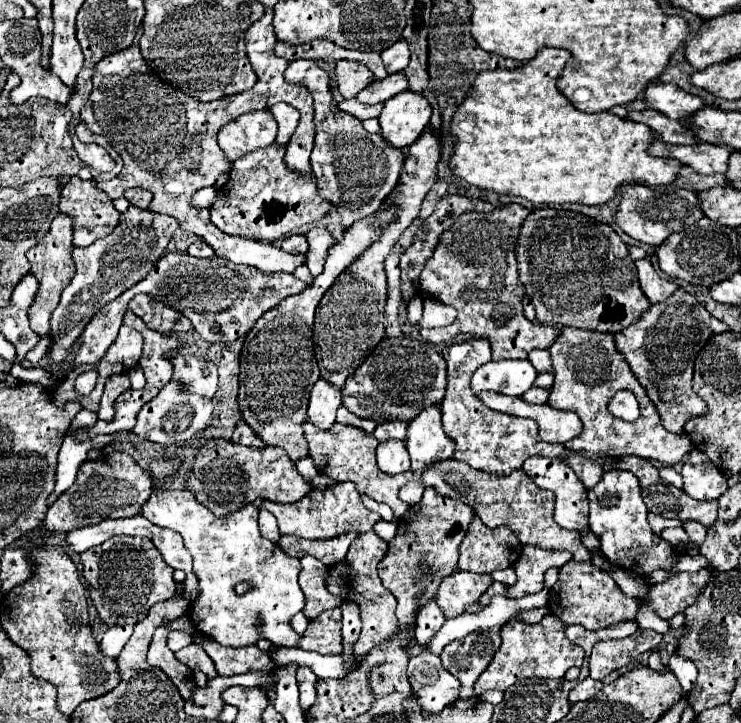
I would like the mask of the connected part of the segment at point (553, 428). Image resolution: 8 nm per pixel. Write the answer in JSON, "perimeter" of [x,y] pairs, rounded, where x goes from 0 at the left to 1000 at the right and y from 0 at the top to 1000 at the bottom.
{"perimeter":[[[727,559],[727,562],[660,562],[665,567],[703,575],[703,578],[717,578],[727,589],[727,603],[735,611],[744,614],[762,614],[773,609],[776,603],[784,600],[784,581],[779,578],[776,570],[760,570],[741,564],[741,559]]]}

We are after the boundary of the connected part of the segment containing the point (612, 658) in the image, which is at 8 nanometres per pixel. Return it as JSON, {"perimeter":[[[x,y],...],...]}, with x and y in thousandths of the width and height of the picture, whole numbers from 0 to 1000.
{"perimeter":[[[860,871],[854,880],[838,885],[806,888],[795,910],[795,935],[800,941],[814,941],[827,927],[846,921],[862,905],[876,902],[892,891],[892,877],[881,871]]]}

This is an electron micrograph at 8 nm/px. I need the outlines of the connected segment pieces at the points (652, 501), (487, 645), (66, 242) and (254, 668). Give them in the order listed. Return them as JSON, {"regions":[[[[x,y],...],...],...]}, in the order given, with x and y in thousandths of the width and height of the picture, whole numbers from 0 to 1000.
{"regions":[[[[843,631],[843,633],[835,633],[835,647],[852,650],[862,661],[868,692],[870,692],[876,708],[889,711],[895,716],[914,716],[919,722],[938,719],[938,722],[946,722],[954,730],[960,730],[968,722],[968,705],[970,705],[970,694],[968,692],[935,692],[935,689],[930,689],[922,678],[916,678],[916,675],[895,667],[889,661],[889,656],[887,656],[887,647],[879,639],[857,633],[857,631]]],[[[673,866],[663,871],[646,871],[633,877],[625,885],[614,885],[603,891],[595,902],[598,921],[622,943],[619,965],[638,965],[641,963],[641,943],[649,929],[660,921],[663,910],[668,907],[676,882]]],[[[80,296],[72,310],[69,310],[69,318],[50,335],[50,340],[45,340],[39,349],[36,349],[36,357],[42,362],[42,379],[53,385],[55,390],[55,398],[47,409],[47,418],[42,420],[42,429],[39,429],[39,445],[42,445],[42,456],[53,465],[61,465],[66,462],[66,443],[69,443],[69,434],[72,429],[77,426],[80,420],[80,409],[82,404],[93,396],[93,387],[99,387],[99,376],[101,376],[101,365],[99,365],[99,357],[96,357],[96,349],[99,349],[99,304],[88,296]]],[[[274,885],[271,893],[290,916],[290,927],[296,935],[312,938],[320,932],[352,929],[358,938],[366,938],[371,929],[368,913],[358,902],[352,902],[344,891],[325,896],[306,896],[293,891],[290,885]]]]}

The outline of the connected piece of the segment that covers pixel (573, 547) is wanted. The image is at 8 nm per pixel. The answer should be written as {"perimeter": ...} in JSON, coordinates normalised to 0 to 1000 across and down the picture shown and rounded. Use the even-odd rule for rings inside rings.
{"perimeter":[[[592,636],[587,645],[574,647],[568,656],[571,672],[587,675],[595,686],[606,686],[633,697],[641,711],[660,730],[687,728],[706,755],[725,755],[735,761],[765,761],[773,763],[773,775],[798,777],[798,763],[787,755],[781,736],[768,736],[752,728],[746,719],[749,686],[741,678],[730,678],[719,664],[714,664],[709,650],[690,653],[687,658],[660,658],[657,653],[644,653],[619,636]]]}

